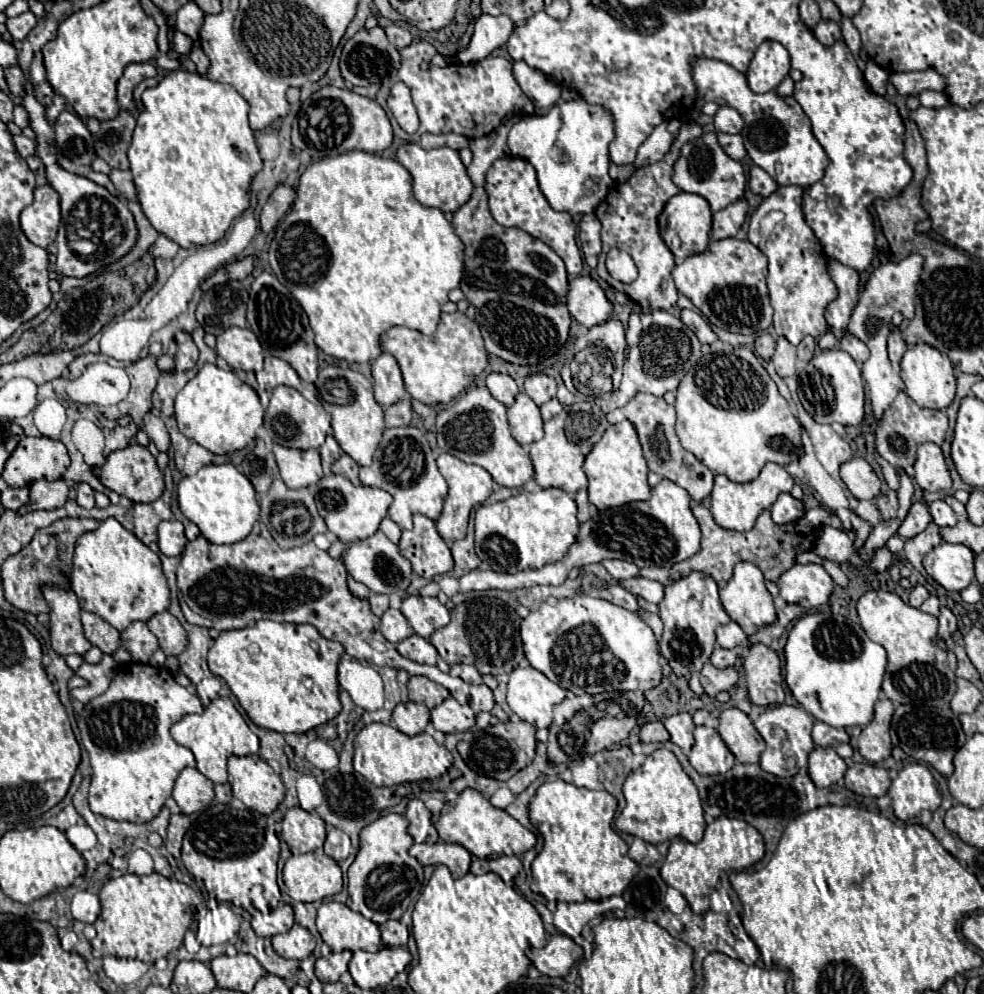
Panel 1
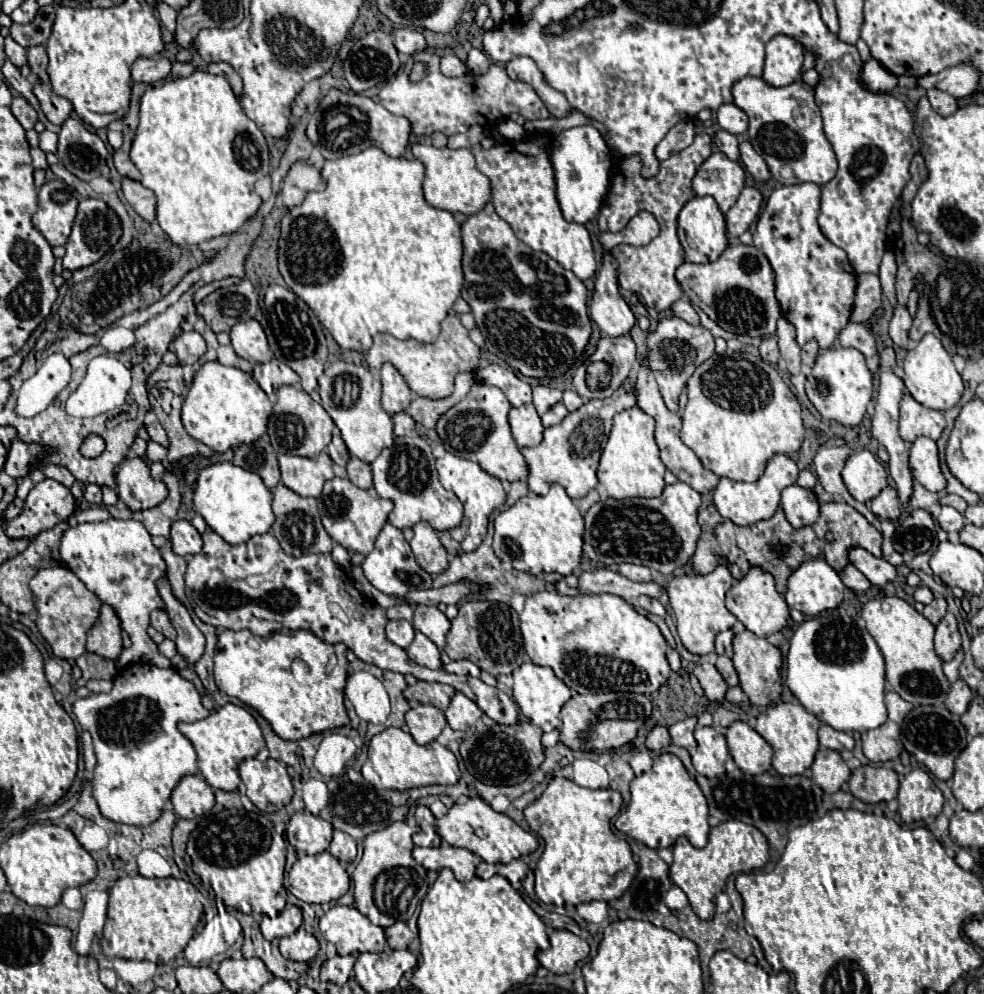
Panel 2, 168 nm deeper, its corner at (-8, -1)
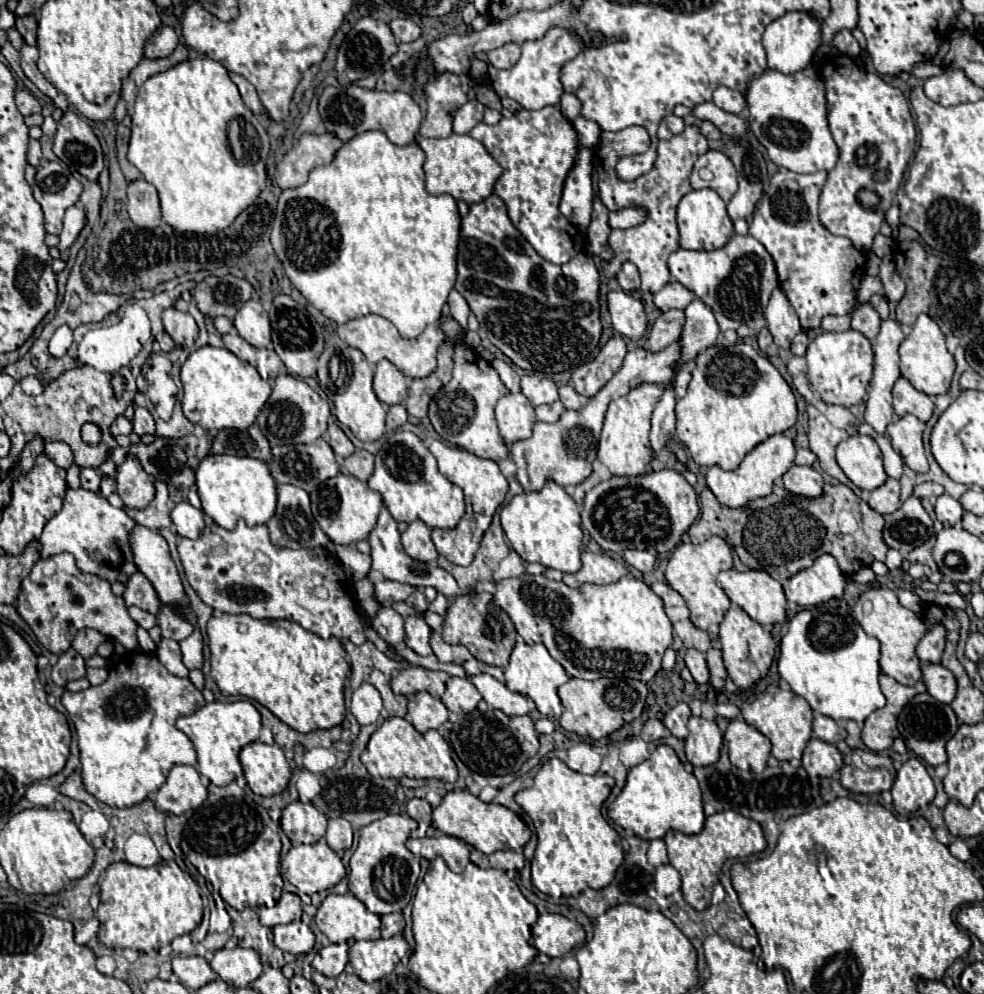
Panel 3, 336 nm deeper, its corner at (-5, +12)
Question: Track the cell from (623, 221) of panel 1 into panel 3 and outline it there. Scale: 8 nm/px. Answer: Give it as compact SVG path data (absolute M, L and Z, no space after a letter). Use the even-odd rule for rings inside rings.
M626 127L618 133L600 133L600 143L596 147L596 171L598 171L598 193L604 201L604 205L610 211L616 209L628 209L628 207L640 207L646 211L646 219L640 225L628 227L622 233L610 233L608 235L608 245L612 249L612 259L610 261L600 261L604 273L608 277L616 277L620 265L624 261L630 261L638 267L640 279L642 279L642 291L656 293L660 291L668 281L670 281L670 271L666 267L668 255L678 251L678 227L676 227L676 207L680 199L692 191L690 185L690 173L692 165L698 159L698 155L708 151L708 141L702 137L698 127L686 127L680 135L674 135L668 141L660 141L658 145L658 159L652 167L650 173L638 177L636 181L620 181L614 167L616 161L622 155L634 155L634 153L644 153L650 147L648 131L644 127Z

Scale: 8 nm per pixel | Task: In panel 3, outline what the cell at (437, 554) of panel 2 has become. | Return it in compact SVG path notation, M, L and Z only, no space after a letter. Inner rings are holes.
M414 521L408 525L408 529L402 533L402 547L408 557L416 561L434 561L438 557L438 551L430 539L430 529L422 521Z

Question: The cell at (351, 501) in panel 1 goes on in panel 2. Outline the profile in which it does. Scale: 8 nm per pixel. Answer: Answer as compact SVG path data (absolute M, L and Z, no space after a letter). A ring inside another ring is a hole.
M333 478L323 488L323 494L319 498L319 508L321 508L323 526L337 544L347 548L349 552L369 554L373 550L373 544L381 528L387 524L387 516L393 510L393 502L383 500L369 490L353 486L347 478Z

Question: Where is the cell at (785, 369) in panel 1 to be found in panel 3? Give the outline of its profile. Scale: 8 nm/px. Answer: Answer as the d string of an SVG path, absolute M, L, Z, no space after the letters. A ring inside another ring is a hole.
M776 287L770 295L770 303L766 307L766 321L768 329L774 335L774 341L782 349L790 349L790 341L796 333L802 331L796 311L790 307L790 301L782 293L780 287Z

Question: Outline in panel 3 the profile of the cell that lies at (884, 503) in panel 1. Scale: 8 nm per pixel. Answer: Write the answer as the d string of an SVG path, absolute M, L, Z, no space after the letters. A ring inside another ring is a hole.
M888 479L882 487L870 491L868 505L880 515L894 513L900 507L900 485L896 479Z

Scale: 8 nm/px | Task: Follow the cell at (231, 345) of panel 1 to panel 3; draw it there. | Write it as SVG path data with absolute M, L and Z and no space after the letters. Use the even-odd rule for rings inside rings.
M254 299L246 301L234 319L234 327L242 339L246 339L250 345L258 349L270 347L272 343L270 341L270 335L272 335L270 319L260 301L254 301Z

